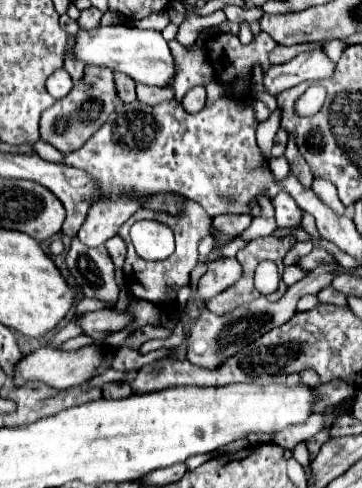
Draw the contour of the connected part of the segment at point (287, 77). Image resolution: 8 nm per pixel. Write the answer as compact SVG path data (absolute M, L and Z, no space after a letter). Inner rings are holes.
M315 47L299 53L295 59L283 65L273 65L265 73L263 83L271 95L277 95L279 91L285 91L303 81L329 79L329 75L333 75L333 67L335 63L325 55L325 49Z

